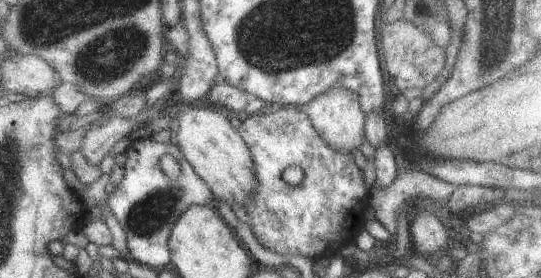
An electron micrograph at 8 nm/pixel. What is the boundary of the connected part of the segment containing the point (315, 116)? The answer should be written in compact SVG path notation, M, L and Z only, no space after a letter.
M331 88L316 95L308 104L302 106L302 109L316 134L335 151L352 155L352 150L360 148L363 138L364 114L353 92L342 88Z

